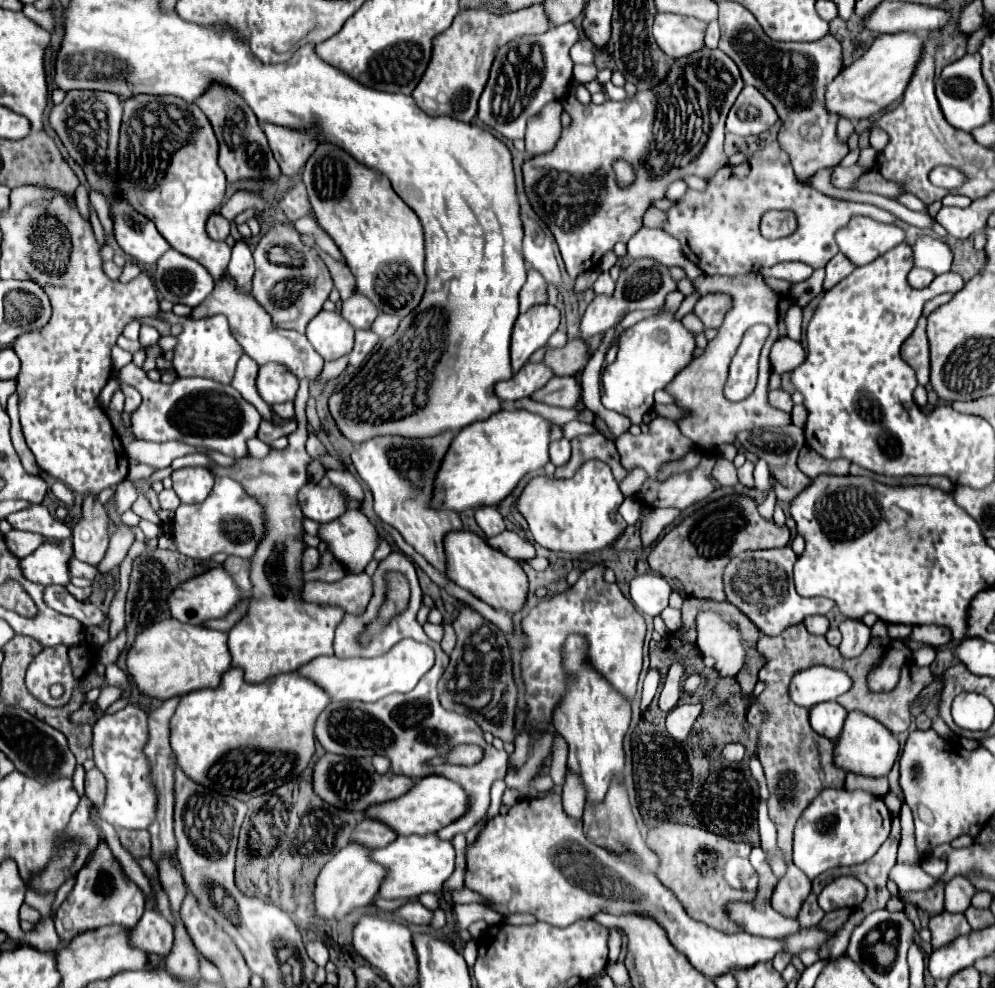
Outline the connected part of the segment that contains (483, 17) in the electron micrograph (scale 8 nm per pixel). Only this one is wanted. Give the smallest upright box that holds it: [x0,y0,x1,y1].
[412,4,550,122]

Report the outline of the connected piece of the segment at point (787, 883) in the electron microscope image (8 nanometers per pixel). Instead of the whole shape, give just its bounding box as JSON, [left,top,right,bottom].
[772,864,812,916]

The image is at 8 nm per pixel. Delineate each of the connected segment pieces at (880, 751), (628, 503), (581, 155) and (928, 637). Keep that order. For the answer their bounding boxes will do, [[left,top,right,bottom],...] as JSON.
[[836,712,900,776],[620,498,642,524],[522,48,742,278],[908,626,952,648]]

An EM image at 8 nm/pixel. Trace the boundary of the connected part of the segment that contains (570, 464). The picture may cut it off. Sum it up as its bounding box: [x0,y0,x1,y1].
[554,434,626,482]

